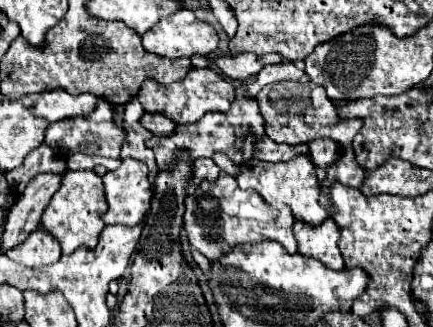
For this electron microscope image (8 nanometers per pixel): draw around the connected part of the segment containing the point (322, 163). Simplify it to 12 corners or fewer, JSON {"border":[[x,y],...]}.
{"border":[[323,139],[307,143],[311,161],[321,169],[337,157],[337,143]]}

